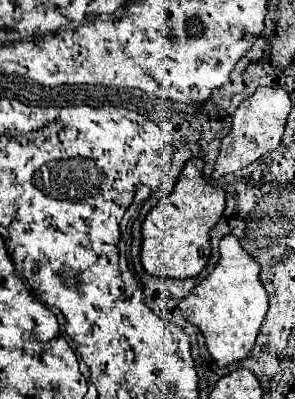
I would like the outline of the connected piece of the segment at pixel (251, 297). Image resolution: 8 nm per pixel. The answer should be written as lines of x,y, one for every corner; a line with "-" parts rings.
235,234
223,236
219,252
221,260
217,262
215,270
203,278
187,298
179,302
179,312
187,322
195,324
203,332
213,360
219,368
225,368
247,358
253,350
255,338
269,310
269,298
259,280
261,266
255,258
249,256
249,252
245,252
241,238

